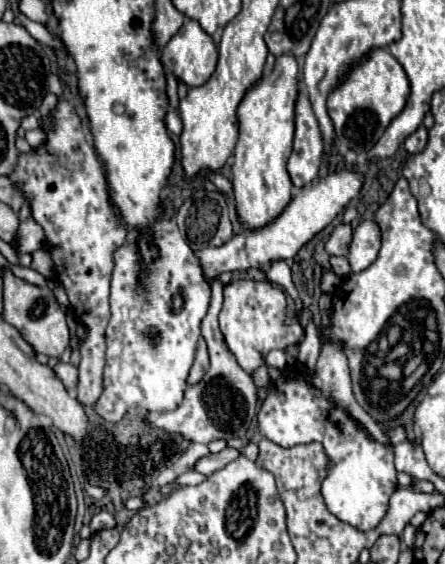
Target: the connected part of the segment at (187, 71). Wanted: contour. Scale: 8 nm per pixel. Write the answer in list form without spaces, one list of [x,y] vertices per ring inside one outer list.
[[[187,18],[181,30],[161,48],[161,64],[187,86],[201,86],[217,66],[217,44],[199,26]]]

